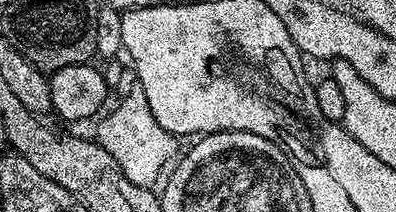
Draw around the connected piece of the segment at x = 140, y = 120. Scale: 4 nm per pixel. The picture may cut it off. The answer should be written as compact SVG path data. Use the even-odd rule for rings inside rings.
M132 89L116 105L115 112L108 119L100 121L97 142L111 154L113 161L117 161L117 165L121 165L125 177L129 177L129 181L133 181L133 185L142 187L154 188L164 174L163 166L171 158L174 160L180 154L180 140L176 136L170 135L165 129L161 129L157 117L153 117L153 113L149 109L149 101L145 101L145 93L138 89Z

